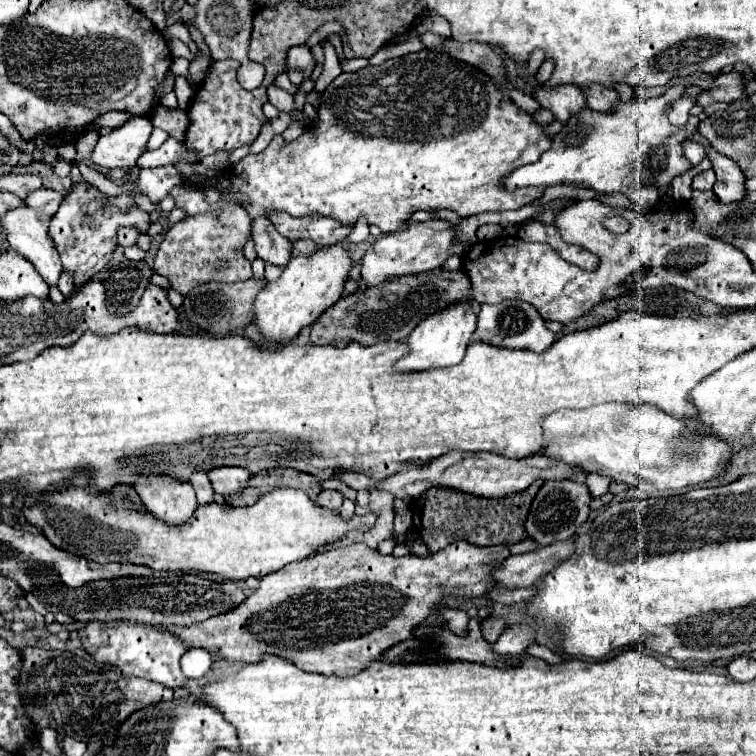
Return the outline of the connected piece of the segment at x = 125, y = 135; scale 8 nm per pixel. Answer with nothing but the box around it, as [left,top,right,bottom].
[92,116,152,168]

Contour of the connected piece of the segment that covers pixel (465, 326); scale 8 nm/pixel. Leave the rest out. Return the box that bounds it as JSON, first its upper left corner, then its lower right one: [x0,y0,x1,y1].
[396,302,476,370]

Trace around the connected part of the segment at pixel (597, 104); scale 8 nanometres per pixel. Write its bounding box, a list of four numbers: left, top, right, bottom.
[582,84,618,112]

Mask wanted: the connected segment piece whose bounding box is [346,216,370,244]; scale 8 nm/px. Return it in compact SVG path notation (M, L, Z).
M362 216L356 224L354 224L354 230L352 234L346 238L346 242L352 242L352 244L360 244L364 240L370 238L370 232L368 232L368 220Z

